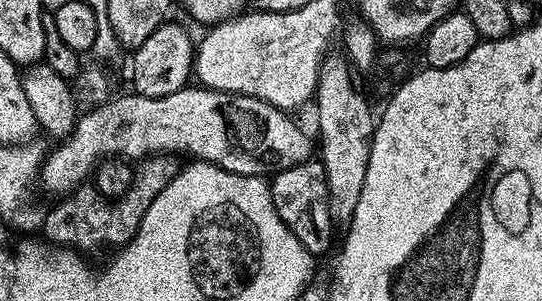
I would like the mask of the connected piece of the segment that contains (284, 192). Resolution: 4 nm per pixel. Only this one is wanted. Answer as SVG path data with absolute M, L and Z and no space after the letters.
M316 158L306 163L291 165L291 169L283 169L272 176L269 192L273 198L279 217L299 237L299 241L315 257L321 254L333 243L333 227L335 220L329 212L329 190L325 180L325 164Z

